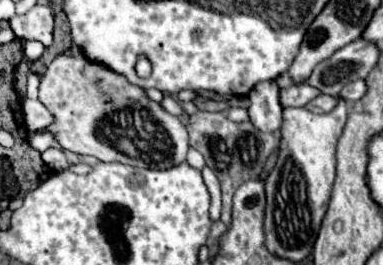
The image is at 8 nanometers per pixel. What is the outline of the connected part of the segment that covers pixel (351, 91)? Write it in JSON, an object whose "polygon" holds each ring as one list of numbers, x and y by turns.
{"polygon":[[361,79,345,85,345,87,341,89,341,93,339,93,339,97,345,99,345,101,357,101,357,99,361,99,363,95,365,95,365,81,361,81]]}

